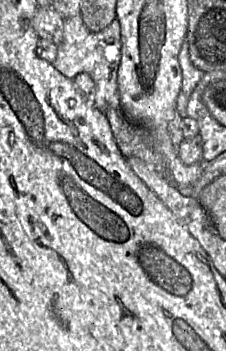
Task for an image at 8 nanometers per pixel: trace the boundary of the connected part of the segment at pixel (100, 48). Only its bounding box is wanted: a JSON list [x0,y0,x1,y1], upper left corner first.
[52,16,121,111]

